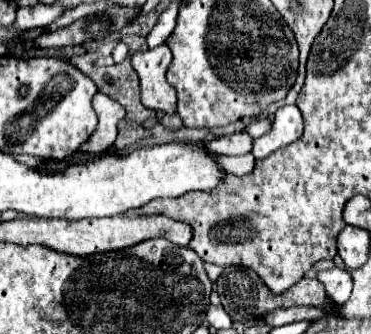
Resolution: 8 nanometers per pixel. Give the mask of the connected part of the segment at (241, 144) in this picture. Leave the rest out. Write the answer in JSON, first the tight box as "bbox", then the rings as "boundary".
{"bbox":[208,131,252,155],"boundary":[[[246,131],[224,135],[220,141],[210,141],[208,149],[218,155],[244,155],[252,151],[252,137]]]}

